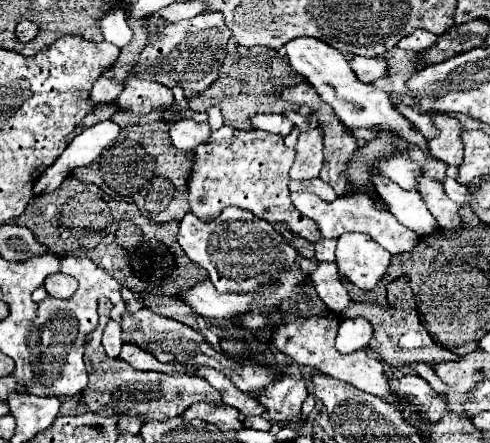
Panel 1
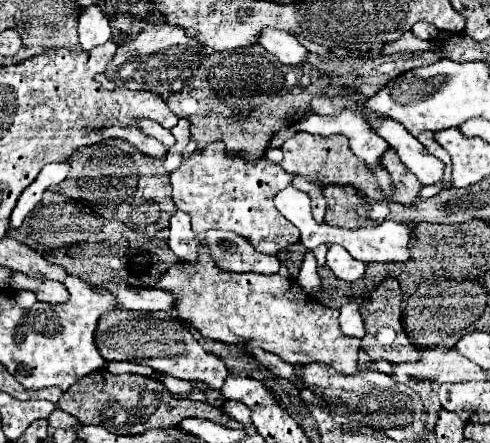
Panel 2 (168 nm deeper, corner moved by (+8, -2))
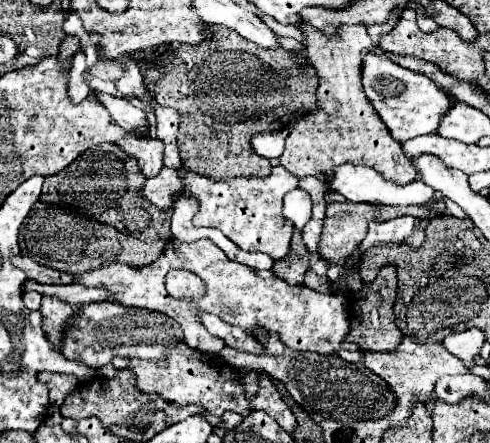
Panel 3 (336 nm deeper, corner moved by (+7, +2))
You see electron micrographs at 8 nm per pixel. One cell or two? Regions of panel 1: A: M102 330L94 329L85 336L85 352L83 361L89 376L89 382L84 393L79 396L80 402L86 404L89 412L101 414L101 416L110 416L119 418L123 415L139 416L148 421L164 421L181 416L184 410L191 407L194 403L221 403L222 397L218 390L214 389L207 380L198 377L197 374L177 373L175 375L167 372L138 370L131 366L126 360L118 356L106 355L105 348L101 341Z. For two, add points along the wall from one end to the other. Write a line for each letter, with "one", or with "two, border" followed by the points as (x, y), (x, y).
A: one

